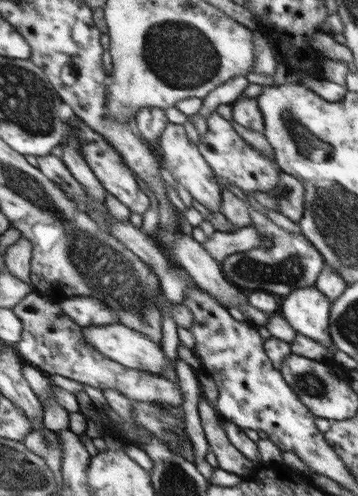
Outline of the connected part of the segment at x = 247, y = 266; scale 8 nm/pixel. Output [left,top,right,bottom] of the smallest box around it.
[221,186,325,296]

